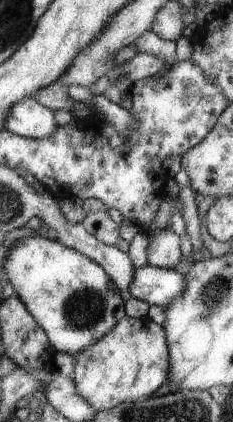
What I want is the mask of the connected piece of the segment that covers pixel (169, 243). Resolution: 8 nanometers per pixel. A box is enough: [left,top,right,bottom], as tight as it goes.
[148,227,183,269]

